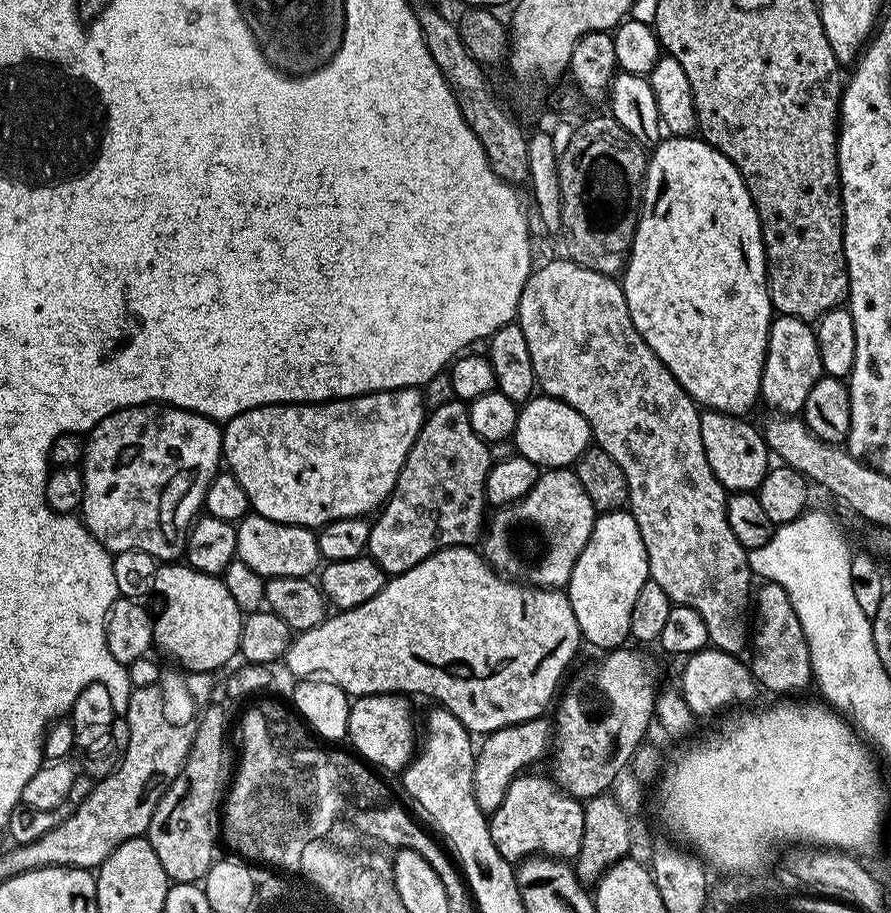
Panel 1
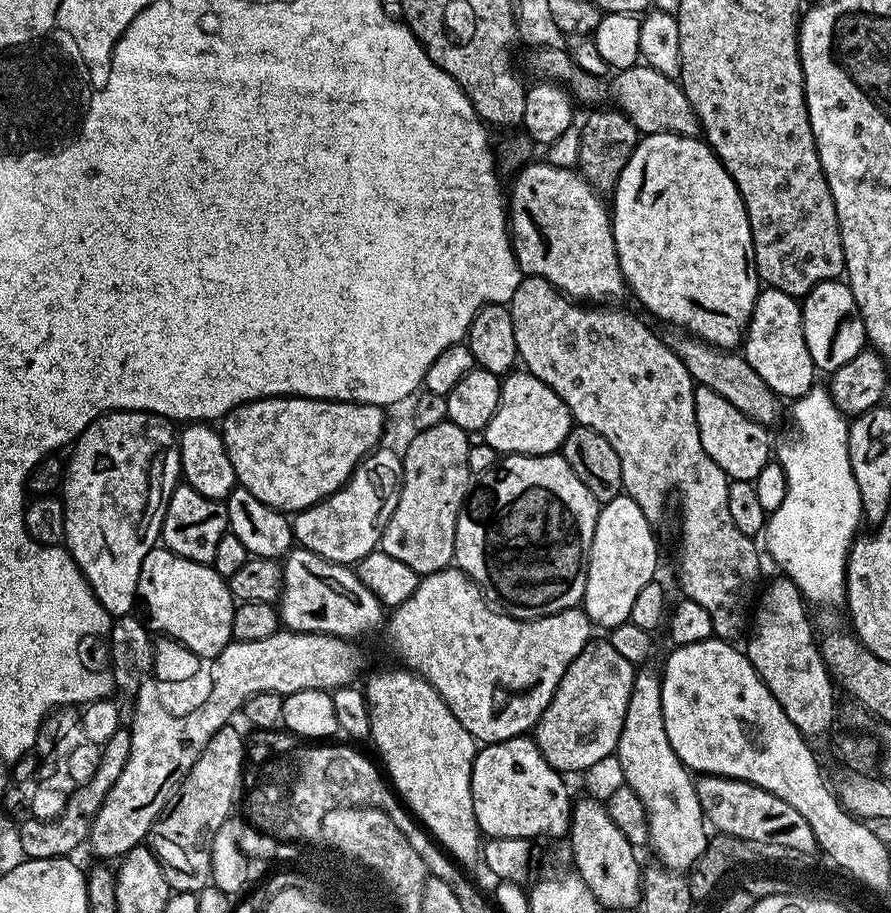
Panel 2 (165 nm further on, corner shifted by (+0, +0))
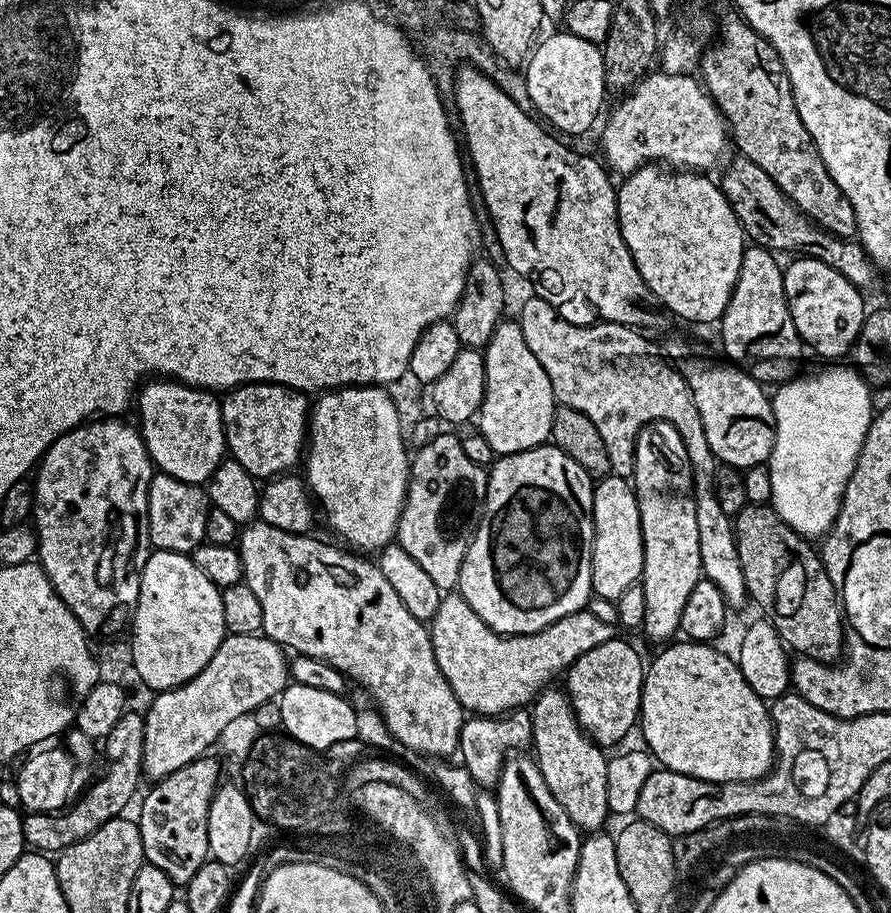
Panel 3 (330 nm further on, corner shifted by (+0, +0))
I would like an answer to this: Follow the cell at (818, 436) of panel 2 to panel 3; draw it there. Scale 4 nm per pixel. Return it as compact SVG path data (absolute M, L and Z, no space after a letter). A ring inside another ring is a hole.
M828 362L809 376L797 375L783 381L770 399L776 419L776 441L772 456L766 465L770 474L772 491L771 507L776 509L788 525L805 538L823 538L832 529L832 523L840 513L840 503L846 486L856 469L860 451L864 445L864 435L870 430L874 411L872 391L859 368L848 362Z

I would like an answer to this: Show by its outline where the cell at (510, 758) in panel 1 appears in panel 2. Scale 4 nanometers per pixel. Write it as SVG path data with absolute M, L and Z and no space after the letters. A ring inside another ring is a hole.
M593 639L581 650L578 658L570 662L566 674L562 674L562 682L558 682L552 701L540 715L540 721L534 729L536 745L544 751L548 765L561 774L583 774L594 762L615 753L618 738L622 734L622 722L626 722L626 702L630 702L630 690L635 677L634 665L622 658L622 654L618 654L618 650L614 650L607 639Z

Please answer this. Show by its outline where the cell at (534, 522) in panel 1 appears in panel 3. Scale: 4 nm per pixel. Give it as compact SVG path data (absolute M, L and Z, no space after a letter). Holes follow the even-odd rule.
M545 442L538 448L522 450L509 456L500 456L491 465L488 472L488 489L484 499L484 513L480 515L480 525L476 527L476 534L472 541L468 543L466 558L462 562L460 571L460 582L458 585L459 595L470 602L470 610L482 618L493 630L502 636L532 636L538 630L566 618L566 614L583 612L587 609L588 601L592 599L592 539L594 530L592 529L592 490L594 481L592 477L574 462L574 458L567 456L562 450L558 450L551 443Z

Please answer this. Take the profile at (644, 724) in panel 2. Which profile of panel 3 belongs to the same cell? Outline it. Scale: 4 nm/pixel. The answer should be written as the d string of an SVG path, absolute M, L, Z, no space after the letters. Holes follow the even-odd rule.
M653 420L651 424L645 426L638 434L636 439L636 457L634 458L634 466L632 467L631 483L636 490L636 501L638 502L638 514L640 515L640 525L642 526L642 538L644 539L644 575L642 583L646 590L646 618L642 629L643 635L646 634L652 640L664 640L660 642L668 642L673 639L672 635L680 632L680 623L682 622L682 609L686 607L686 601L690 598L690 594L694 591L694 586L698 586L698 582L702 578L700 567L702 566L702 558L700 557L700 539L698 538L698 518L696 517L696 497L694 495L694 485L692 482L692 463L688 460L688 451L682 442L682 438L678 434L678 430L670 422L665 420Z

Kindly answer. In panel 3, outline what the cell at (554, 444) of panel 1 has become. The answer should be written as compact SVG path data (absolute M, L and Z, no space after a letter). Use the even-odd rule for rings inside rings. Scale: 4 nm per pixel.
M512 318L501 320L482 351L486 362L486 394L478 413L479 435L484 436L486 442L490 442L493 453L500 456L540 447L552 435L552 419L558 401L550 386L550 378L546 378L546 370L542 370L542 362L538 362L534 354L530 354L530 346L526 346L526 338L522 338L519 323Z

